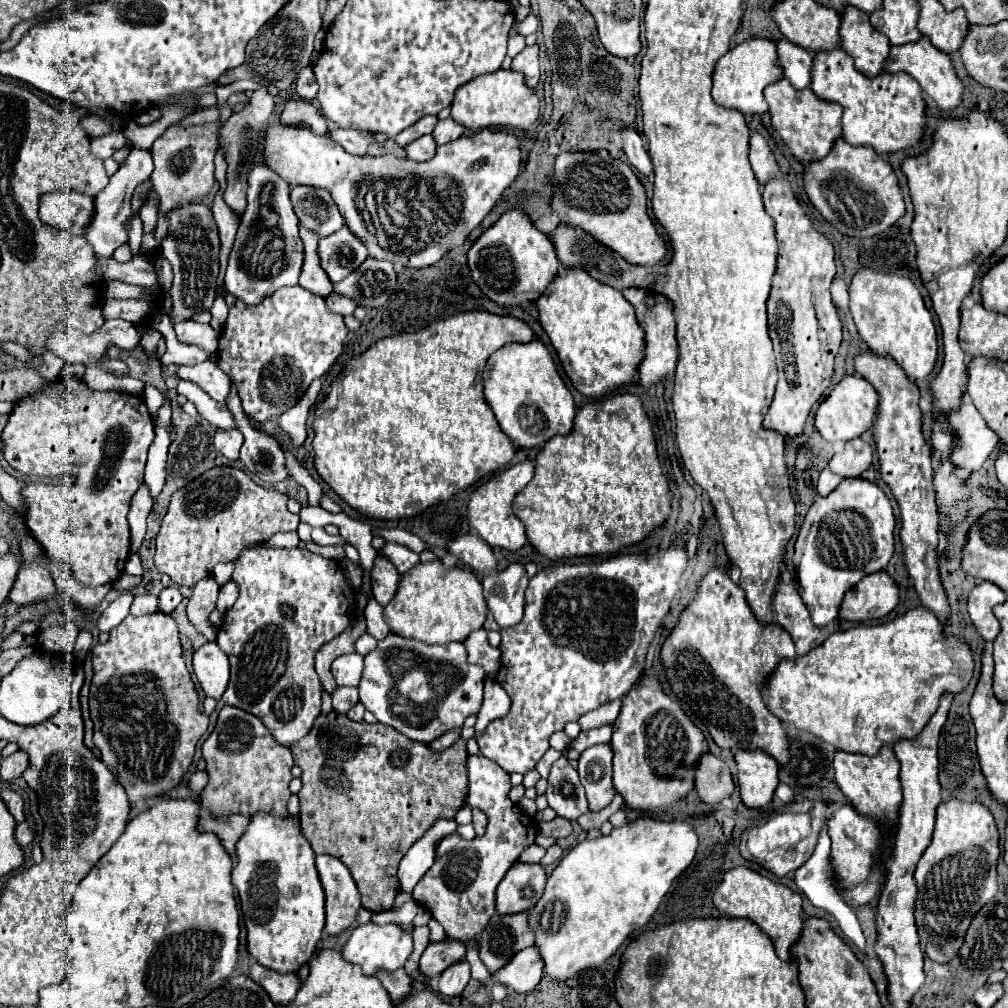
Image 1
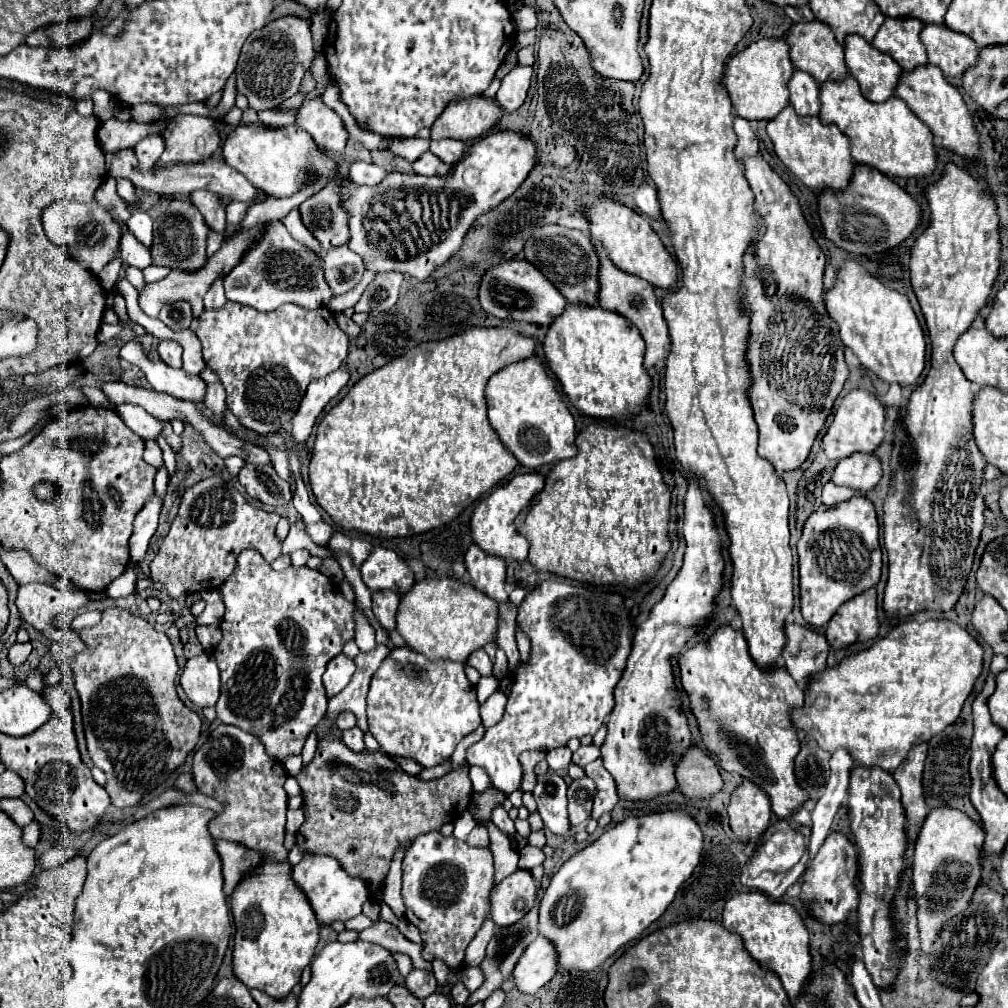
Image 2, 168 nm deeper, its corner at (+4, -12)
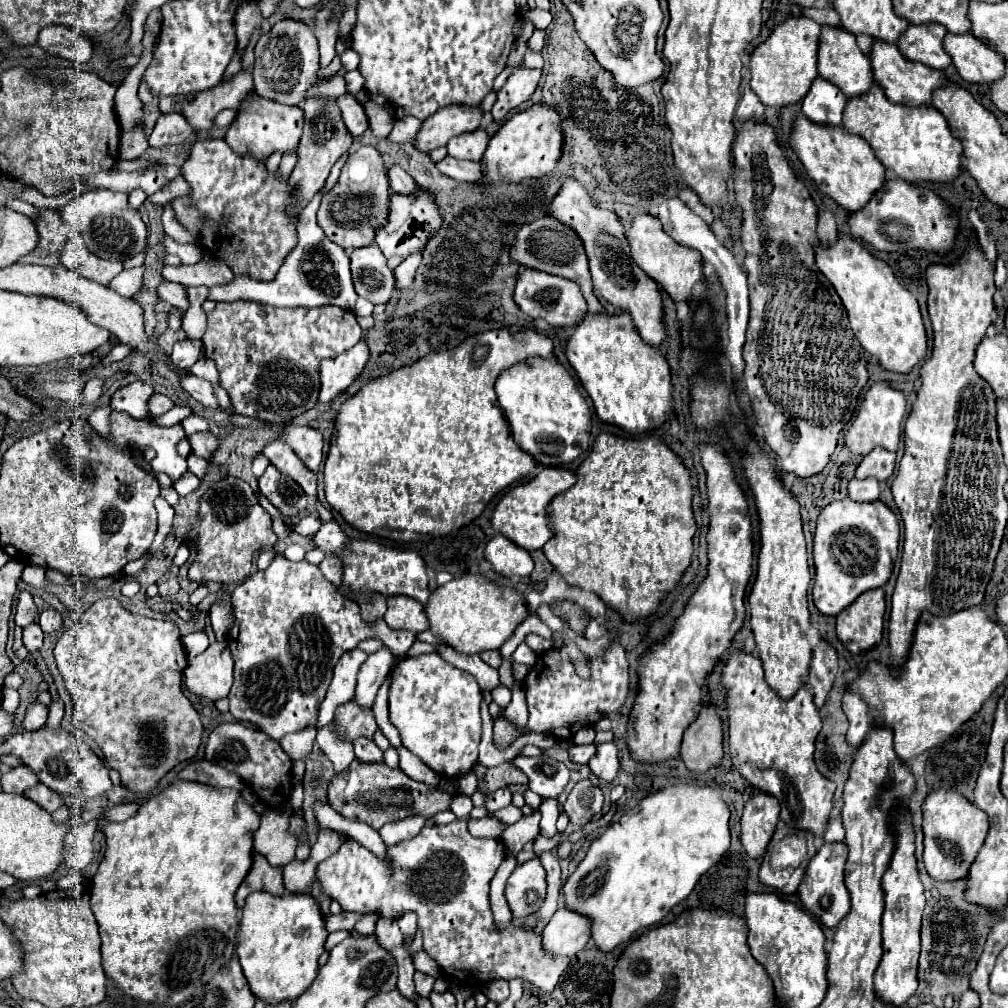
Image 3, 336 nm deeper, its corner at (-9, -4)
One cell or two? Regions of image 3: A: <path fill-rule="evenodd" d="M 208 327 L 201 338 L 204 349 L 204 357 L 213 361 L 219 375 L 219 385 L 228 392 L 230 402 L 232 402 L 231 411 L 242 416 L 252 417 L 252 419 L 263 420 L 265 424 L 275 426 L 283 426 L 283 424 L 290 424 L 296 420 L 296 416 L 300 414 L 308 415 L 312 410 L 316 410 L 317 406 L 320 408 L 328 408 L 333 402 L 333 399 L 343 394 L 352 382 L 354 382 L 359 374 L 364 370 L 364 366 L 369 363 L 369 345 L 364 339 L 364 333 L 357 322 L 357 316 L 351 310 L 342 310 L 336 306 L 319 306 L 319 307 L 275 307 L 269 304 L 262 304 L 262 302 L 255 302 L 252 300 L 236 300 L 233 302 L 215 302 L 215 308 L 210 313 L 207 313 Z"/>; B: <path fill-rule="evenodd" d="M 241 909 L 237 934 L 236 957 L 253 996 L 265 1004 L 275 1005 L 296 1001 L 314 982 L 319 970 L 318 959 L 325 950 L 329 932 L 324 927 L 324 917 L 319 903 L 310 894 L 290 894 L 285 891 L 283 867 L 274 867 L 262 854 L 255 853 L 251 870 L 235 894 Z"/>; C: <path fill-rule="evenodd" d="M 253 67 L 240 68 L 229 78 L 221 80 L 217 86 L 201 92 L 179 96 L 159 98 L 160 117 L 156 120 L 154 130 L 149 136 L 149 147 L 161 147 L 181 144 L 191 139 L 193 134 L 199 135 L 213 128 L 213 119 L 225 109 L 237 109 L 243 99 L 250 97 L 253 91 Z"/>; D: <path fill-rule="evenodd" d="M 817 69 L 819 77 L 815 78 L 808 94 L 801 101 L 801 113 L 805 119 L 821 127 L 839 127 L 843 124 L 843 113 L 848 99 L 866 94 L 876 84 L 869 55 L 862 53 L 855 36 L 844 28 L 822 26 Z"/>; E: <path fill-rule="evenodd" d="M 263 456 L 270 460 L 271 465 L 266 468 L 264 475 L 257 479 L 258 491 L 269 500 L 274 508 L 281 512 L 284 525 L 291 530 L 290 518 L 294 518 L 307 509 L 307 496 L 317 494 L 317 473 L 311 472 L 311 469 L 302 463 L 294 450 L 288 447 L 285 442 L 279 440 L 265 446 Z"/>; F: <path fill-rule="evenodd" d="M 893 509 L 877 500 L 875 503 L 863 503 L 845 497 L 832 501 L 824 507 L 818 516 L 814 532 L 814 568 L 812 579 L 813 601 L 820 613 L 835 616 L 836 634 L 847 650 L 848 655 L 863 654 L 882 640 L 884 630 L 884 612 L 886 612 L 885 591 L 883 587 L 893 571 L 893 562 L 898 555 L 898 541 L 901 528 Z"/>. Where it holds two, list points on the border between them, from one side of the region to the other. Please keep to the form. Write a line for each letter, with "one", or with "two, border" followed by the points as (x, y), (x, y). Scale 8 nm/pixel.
A: two, border (363, 338), (338, 355), (326, 358), (320, 364), (318, 405)
B: two, border (285, 891), (280, 896), (263, 890), (252, 892), (246, 897), (242, 909)
C: two, border (161, 113), (177, 111), (191, 126), (194, 133)
D: two, border (819, 77), (823, 77), (833, 83), (849, 98)
E: two, border (271, 465), (293, 479), (307, 495)
F: two, border (882, 588), (877, 587), (864, 591), (836, 617)

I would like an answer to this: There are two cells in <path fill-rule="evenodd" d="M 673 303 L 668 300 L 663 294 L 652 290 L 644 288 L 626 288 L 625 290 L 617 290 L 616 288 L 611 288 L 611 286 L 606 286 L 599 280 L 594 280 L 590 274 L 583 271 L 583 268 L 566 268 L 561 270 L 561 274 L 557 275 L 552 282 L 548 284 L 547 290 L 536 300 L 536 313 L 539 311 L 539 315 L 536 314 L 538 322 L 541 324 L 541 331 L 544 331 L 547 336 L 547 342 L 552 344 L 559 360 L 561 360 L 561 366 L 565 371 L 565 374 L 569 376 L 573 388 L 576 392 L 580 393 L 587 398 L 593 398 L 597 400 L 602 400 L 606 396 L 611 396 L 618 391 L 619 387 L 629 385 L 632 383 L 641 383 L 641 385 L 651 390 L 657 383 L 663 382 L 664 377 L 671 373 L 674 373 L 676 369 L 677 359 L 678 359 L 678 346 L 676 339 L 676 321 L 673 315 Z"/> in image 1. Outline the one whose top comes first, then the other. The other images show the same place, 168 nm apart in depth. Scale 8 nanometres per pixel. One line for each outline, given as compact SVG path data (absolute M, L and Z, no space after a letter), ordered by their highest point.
M566 268L548 284L547 290L536 300L535 308L536 313L539 311L536 318L541 324L541 331L547 334L547 342L557 352L576 392L587 398L602 400L615 394L619 387L638 381L638 369L644 360L646 347L644 330L636 318L633 305L623 297L622 291L594 280L583 268Z
M626 288L622 290L623 297L633 305L636 318L644 330L644 343L646 343L644 360L638 369L638 383L651 390L657 383L663 382L664 377L674 373L678 359L678 346L676 339L676 321L673 315L673 303L663 294L644 288Z

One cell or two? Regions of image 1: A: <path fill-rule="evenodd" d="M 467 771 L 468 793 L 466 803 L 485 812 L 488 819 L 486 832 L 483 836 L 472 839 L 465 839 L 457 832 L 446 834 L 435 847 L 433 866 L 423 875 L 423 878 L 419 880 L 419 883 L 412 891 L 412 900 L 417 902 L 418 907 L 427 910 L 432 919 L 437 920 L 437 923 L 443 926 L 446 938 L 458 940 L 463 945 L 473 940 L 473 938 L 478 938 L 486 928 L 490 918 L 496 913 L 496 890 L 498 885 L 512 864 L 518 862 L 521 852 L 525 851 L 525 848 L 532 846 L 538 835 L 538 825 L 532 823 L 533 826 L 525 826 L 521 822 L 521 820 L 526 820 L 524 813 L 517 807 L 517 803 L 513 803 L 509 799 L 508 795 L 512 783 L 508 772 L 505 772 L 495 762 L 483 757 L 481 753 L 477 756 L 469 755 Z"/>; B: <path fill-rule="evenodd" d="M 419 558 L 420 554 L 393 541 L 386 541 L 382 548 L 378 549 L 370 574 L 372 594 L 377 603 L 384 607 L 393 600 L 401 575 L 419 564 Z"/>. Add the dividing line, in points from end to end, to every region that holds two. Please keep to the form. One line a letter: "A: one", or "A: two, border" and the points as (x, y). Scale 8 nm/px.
A: one
B: two, border (378, 555), (382, 555), (400, 576)

